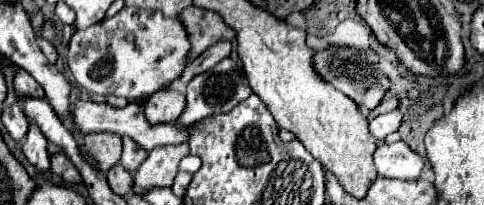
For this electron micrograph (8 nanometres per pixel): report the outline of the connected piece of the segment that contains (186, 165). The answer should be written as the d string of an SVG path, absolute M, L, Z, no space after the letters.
M189 154L184 157L179 163L179 169L181 171L189 171L189 173L195 173L201 167L201 159L197 156Z

